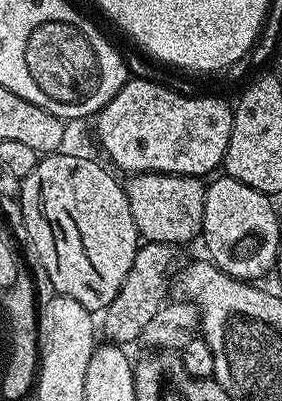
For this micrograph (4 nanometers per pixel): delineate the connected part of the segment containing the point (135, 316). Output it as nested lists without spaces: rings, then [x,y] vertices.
[[[157,241],[141,244],[134,255],[134,263],[130,267],[130,275],[126,275],[126,279],[122,283],[122,287],[118,291],[118,295],[114,295],[114,303],[110,303],[107,309],[103,310],[104,325],[102,321],[102,333],[104,333],[109,342],[125,343],[124,341],[139,342],[144,336],[144,328],[146,323],[150,323],[150,319],[154,319],[154,315],[158,315],[158,311],[165,304],[164,296],[168,293],[168,272],[179,270],[182,265],[180,261],[181,250],[175,245],[163,245]]]

